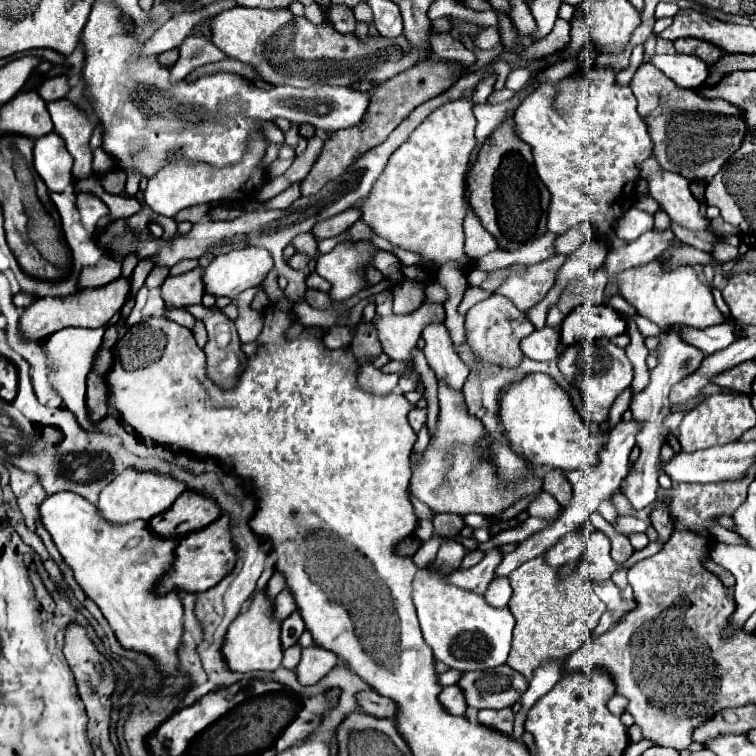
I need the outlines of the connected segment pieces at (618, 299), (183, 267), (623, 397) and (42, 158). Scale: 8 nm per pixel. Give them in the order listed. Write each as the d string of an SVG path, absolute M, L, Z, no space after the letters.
M616 294L612 296L608 303L620 313L631 316L636 314L636 310L632 305L629 305L625 299L623 299L620 295Z
M183 259L183 261L175 263L175 265L169 269L169 273L171 273L171 275L181 275L181 273L187 273L187 271L191 271L191 269L195 269L195 267L199 267L198 260Z
M627 387L627 389L615 399L615 403L611 405L611 411L609 411L609 427L613 427L613 425L621 419L621 415L629 409L631 397L633 397L633 391L631 391L631 387Z
M51 131L45 137L39 137L35 141L35 169L49 187L49 191L65 191L71 181L71 167L73 167L73 157L65 149L63 139Z

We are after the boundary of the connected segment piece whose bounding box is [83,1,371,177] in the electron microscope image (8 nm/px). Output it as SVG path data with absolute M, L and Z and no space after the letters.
M95 1L93 11L89 15L89 21L83 29L83 43L87 51L83 75L87 83L87 93L93 99L93 109L99 121L105 127L103 137L103 149L117 159L121 169L137 169L141 175L149 177L155 173L161 165L161 161L167 159L169 149L183 149L183 155L187 159L195 161L207 161L211 165L223 167L237 163L243 157L243 151L247 147L247 137L253 129L259 129L257 121L273 121L277 117L295 121L295 123L311 123L315 129L323 131L339 131L355 127L363 121L367 107L371 103L371 91L357 91L351 87L273 87L271 91L263 91L255 85L249 85L241 75L235 73L213 73L205 75L193 83L179 81L177 85L169 85L169 69L163 69L157 63L157 57L145 57L139 59L141 43L135 33L127 31L127 17L123 17L121 9L117 9L113 3L101 3Z

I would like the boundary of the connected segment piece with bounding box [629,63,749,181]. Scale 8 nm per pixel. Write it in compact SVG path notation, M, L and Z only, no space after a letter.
M641 63L629 85L639 101L637 111L649 125L655 143L655 159L663 171L679 173L687 179L711 179L723 163L741 147L747 135L743 109L725 99L705 99L693 89L681 89L651 63Z

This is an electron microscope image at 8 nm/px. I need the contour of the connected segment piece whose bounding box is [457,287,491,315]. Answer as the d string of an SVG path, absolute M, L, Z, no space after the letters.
M469 287L467 291L465 291L465 295L463 295L463 301L459 303L459 307L457 307L457 311L459 311L459 315L467 315L467 311L475 305L475 303L479 303L479 301L483 301L483 299L487 299L491 295L491 291L485 291L485 289L475 289L475 287Z

